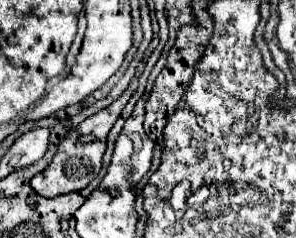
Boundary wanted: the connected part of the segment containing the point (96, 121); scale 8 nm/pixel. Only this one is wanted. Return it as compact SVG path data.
M113 102L111 106L107 106L107 108L103 108L99 114L89 116L87 120L83 120L77 128L73 128L73 130L61 140L59 150L57 150L57 154L53 156L51 164L49 164L43 172L39 172L37 176L31 178L31 188L33 188L39 196L55 198L55 196L61 196L61 194L69 194L69 192L83 190L83 188L99 174L99 170L101 170L101 158L103 158L105 146L107 146L107 134L109 134L109 130L111 130L111 126L115 124L115 120L121 116L121 112L113 112L113 106L115 106L115 102Z

